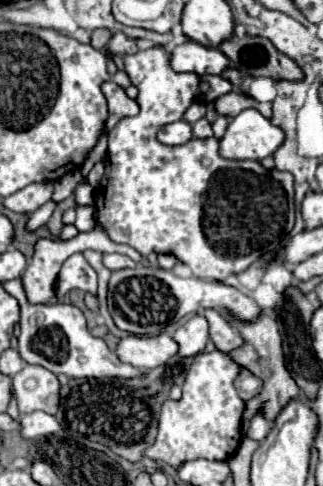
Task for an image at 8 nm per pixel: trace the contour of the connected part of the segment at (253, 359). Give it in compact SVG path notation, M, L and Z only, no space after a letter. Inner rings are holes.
M220 310L220 314L240 332L240 336L244 338L244 344L232 352L232 358L242 364L244 368L248 368L254 376L262 378L264 386L262 392L258 396L254 396L252 400L246 402L246 410L244 410L244 418L250 420L254 414L260 414L268 420L274 422L276 412L280 412L284 408L284 404L288 404L292 398L298 398L302 392L296 386L296 382L290 378L286 366L284 366L284 352L282 352L282 338L278 332L278 324L274 318L270 318L266 312L264 316L260 316L260 320L252 320L252 324L244 324L242 320L236 320L230 312Z

